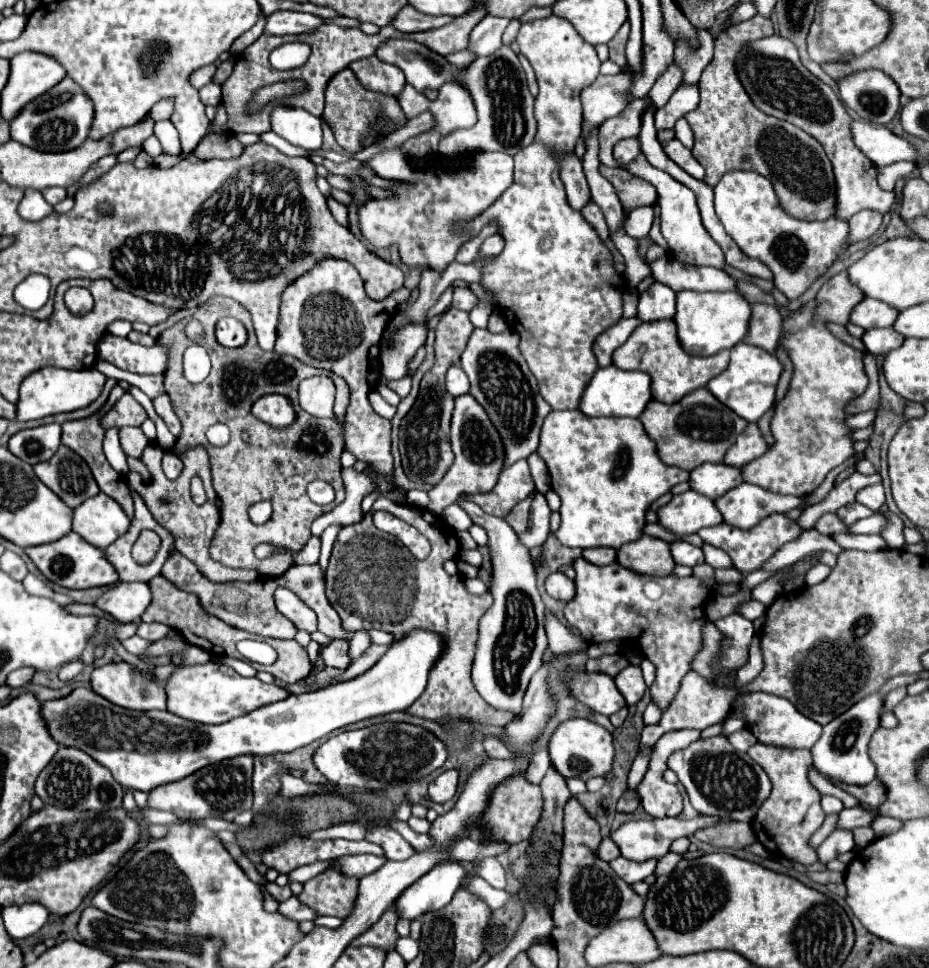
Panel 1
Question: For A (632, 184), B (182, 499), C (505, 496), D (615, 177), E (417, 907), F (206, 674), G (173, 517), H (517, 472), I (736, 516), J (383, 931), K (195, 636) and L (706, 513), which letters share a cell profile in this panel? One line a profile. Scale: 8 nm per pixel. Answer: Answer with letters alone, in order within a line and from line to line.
A D
B G
C H
E
F
I
J
K
L

